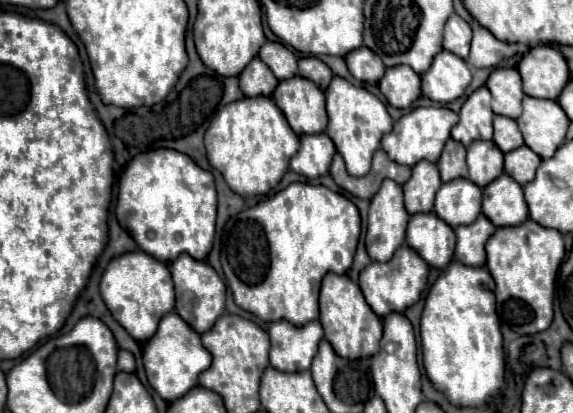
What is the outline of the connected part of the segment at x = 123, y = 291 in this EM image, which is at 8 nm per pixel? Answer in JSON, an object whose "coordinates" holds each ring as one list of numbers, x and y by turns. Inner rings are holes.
{"coordinates":[[144,251,114,257,100,279,100,293,114,319,140,343,148,341,162,315,174,309,174,283,168,265]]}

